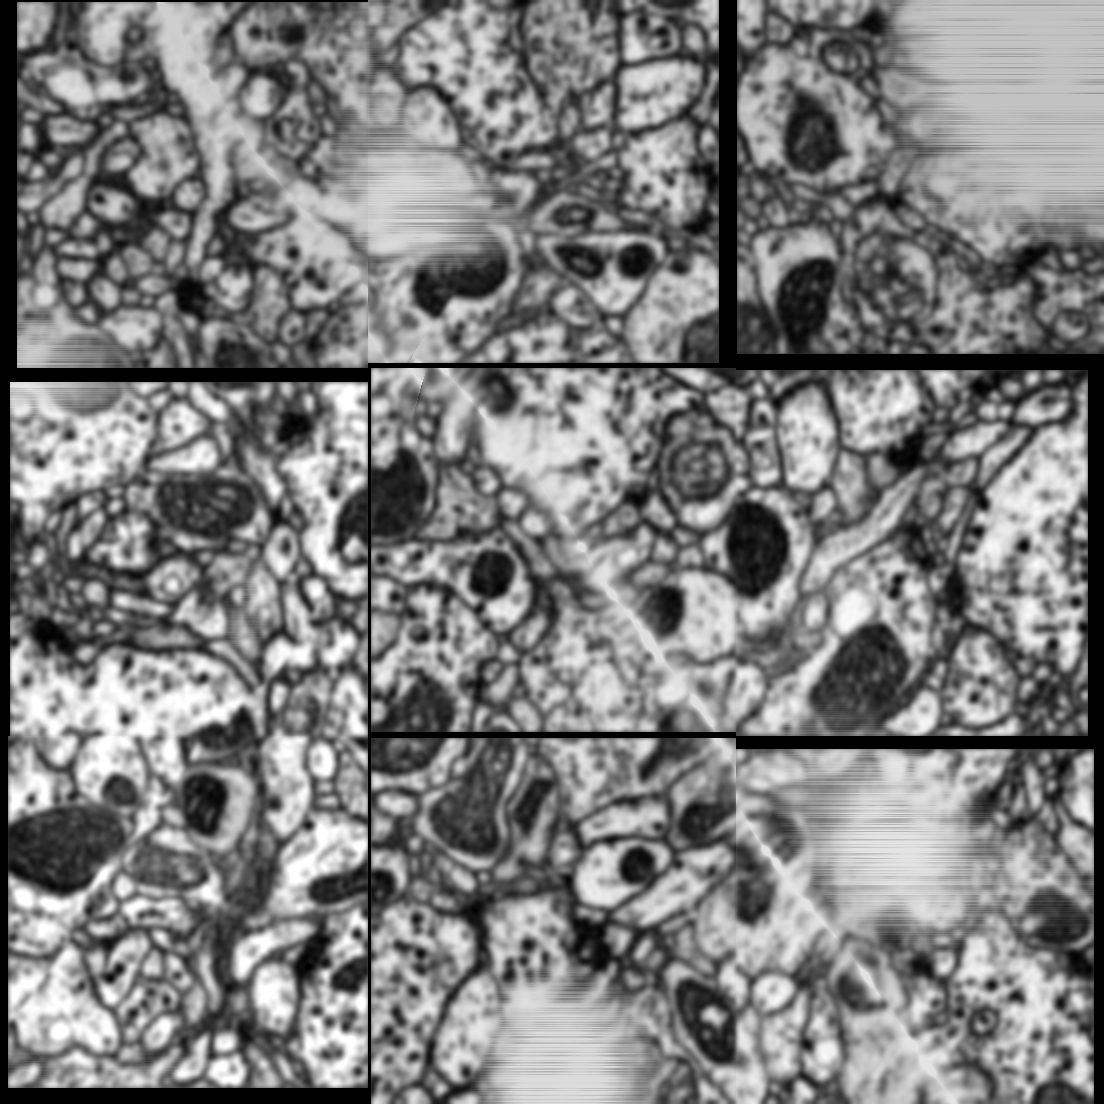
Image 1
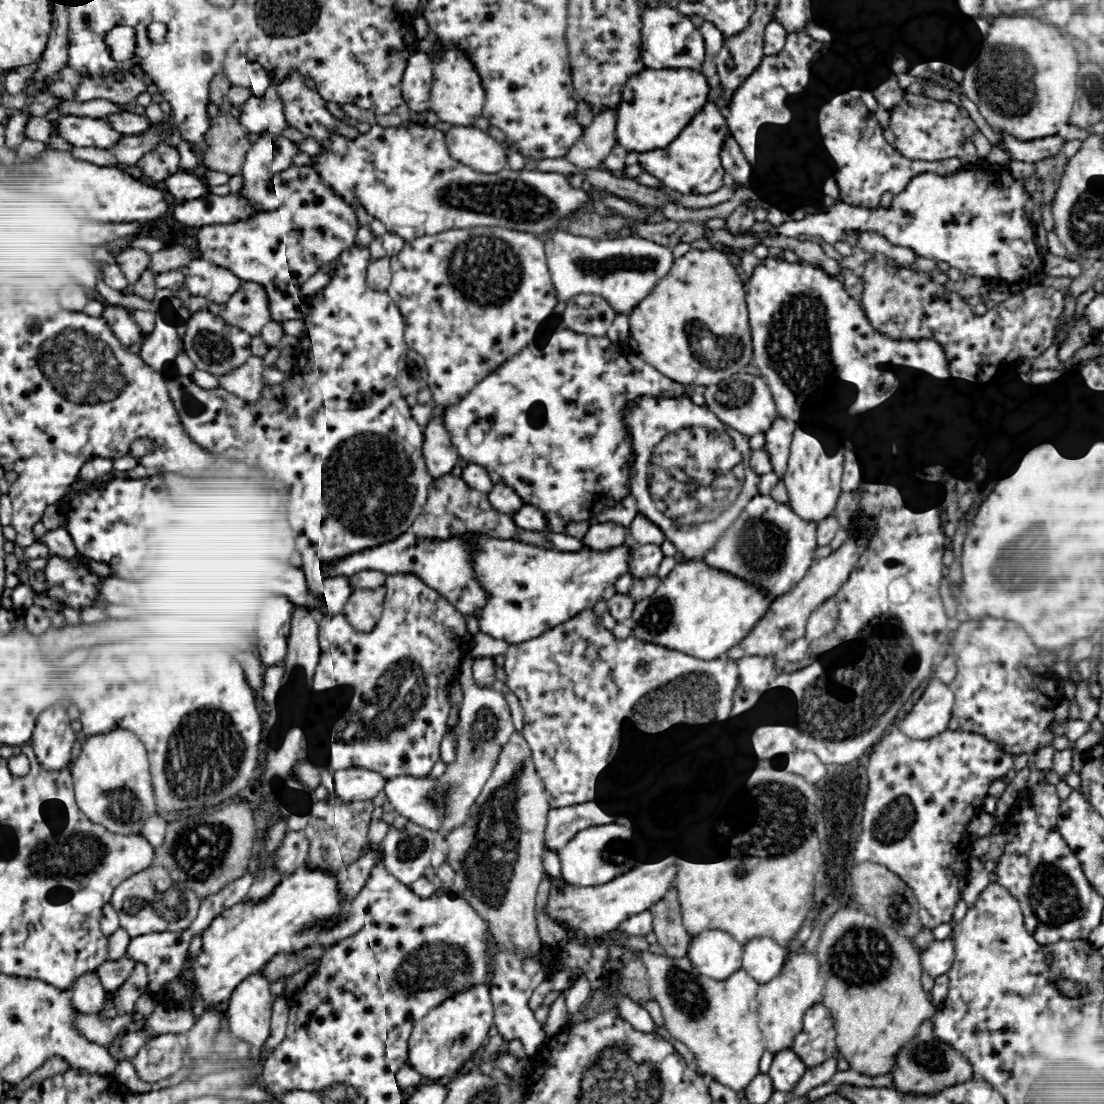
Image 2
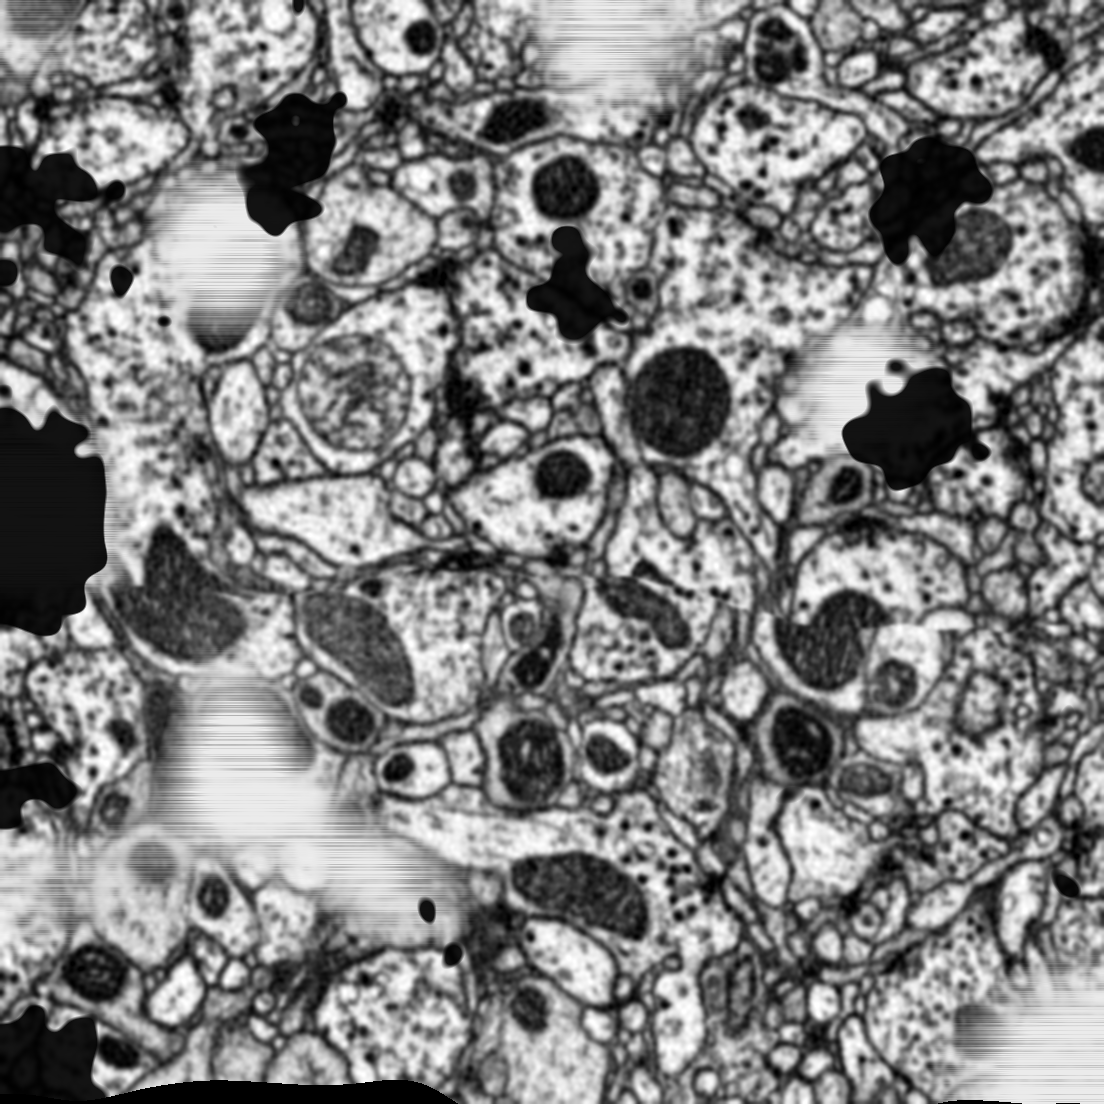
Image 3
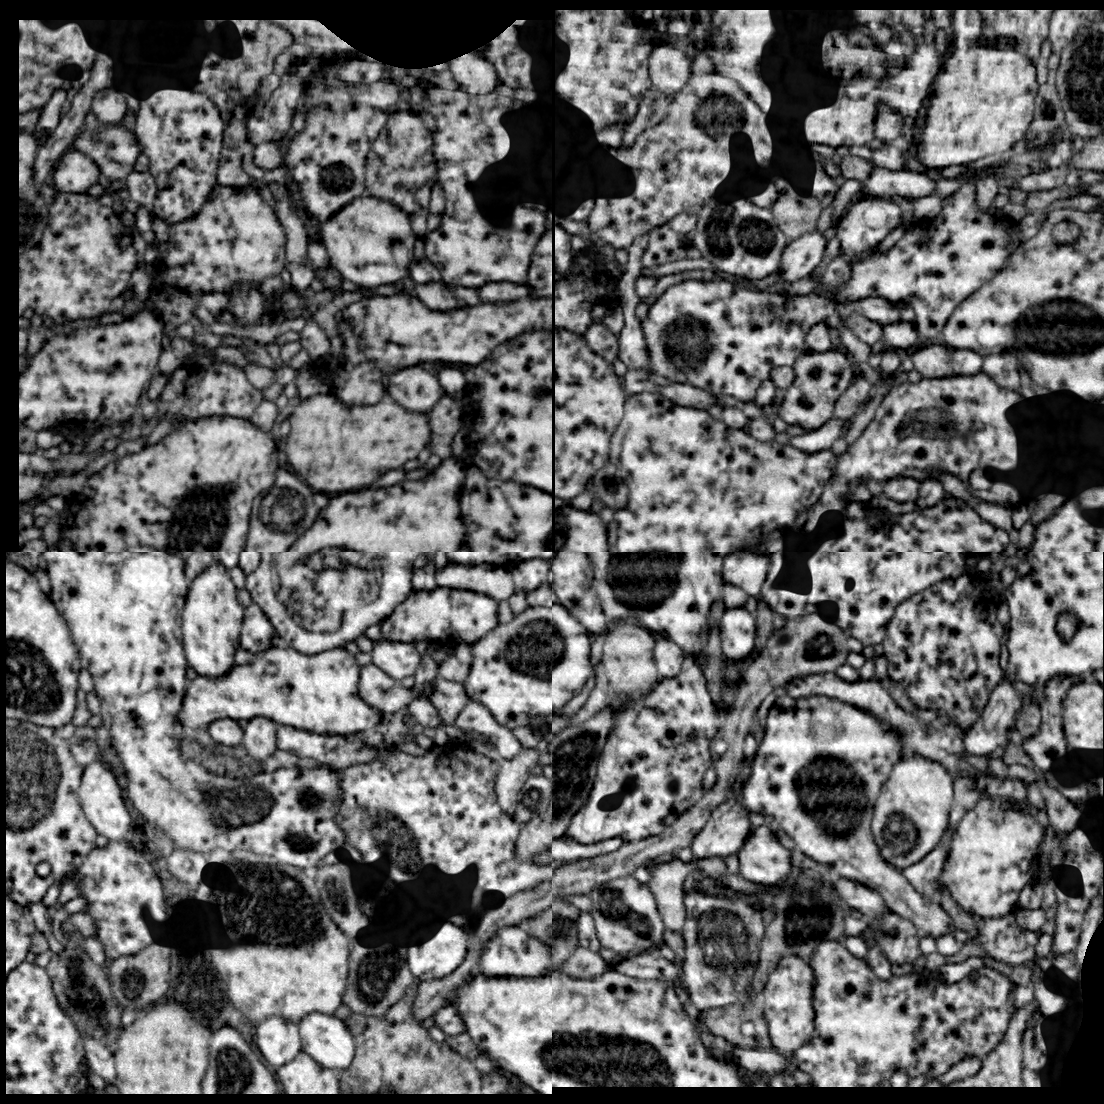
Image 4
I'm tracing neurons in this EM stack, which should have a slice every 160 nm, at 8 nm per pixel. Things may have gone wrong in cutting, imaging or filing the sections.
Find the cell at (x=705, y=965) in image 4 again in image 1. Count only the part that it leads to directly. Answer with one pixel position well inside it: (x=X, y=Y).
(x=361, y=796)

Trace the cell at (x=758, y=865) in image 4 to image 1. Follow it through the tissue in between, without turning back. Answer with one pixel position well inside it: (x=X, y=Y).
(x=323, y=763)

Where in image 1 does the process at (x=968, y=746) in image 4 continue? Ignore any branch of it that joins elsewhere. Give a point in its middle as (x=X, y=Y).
(x=57, y=739)

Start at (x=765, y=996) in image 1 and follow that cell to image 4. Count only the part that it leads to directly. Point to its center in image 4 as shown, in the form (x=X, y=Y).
(x=278, y=1041)

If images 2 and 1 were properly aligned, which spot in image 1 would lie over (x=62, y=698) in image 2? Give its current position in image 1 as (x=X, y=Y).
(x=67, y=713)

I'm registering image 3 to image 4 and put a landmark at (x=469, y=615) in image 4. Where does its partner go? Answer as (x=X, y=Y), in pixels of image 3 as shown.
(x=495, y=440)

